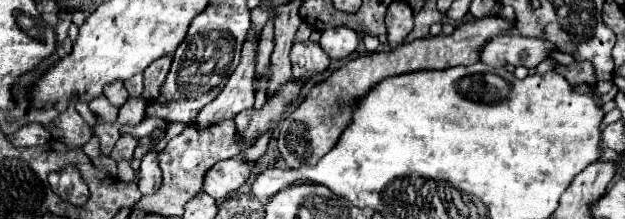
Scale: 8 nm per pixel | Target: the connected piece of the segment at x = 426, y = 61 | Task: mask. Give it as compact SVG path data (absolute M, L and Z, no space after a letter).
M486 16L482 20L464 22L460 24L454 34L450 36L428 36L422 40L414 40L408 44L400 44L394 50L388 52L372 52L372 54L360 54L358 58L346 62L336 72L332 72L326 80L312 86L308 96L302 100L302 104L282 122L280 134L278 134L278 150L288 164L288 168L302 168L302 166L314 166L318 160L334 148L340 134L344 132L346 124L350 122L352 104L366 94L378 80L386 76L396 76L402 72L416 72L416 70L444 70L458 64L474 64L478 62L480 48L494 36L498 36L502 30L510 28L510 24L504 18Z

